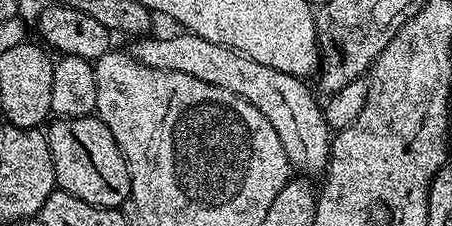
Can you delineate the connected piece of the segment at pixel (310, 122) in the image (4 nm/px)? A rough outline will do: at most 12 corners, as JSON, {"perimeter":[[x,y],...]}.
{"perimeter":[[194,33],[131,40],[144,67],[248,99],[291,170],[321,174],[332,133],[303,78]]}

